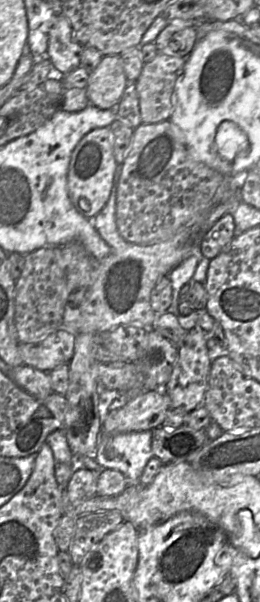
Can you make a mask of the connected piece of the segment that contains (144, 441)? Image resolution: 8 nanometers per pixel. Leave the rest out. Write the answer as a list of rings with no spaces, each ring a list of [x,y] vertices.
[[[152,430],[106,434],[101,432],[94,453],[95,461],[104,469],[121,472],[129,484],[137,484],[149,461]]]

